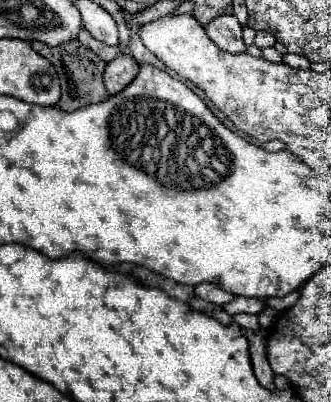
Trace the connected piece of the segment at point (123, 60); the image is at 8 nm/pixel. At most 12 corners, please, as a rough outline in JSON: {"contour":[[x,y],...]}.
{"contour":[[126,54],[108,62],[104,86],[116,96],[136,78],[138,62]]}

